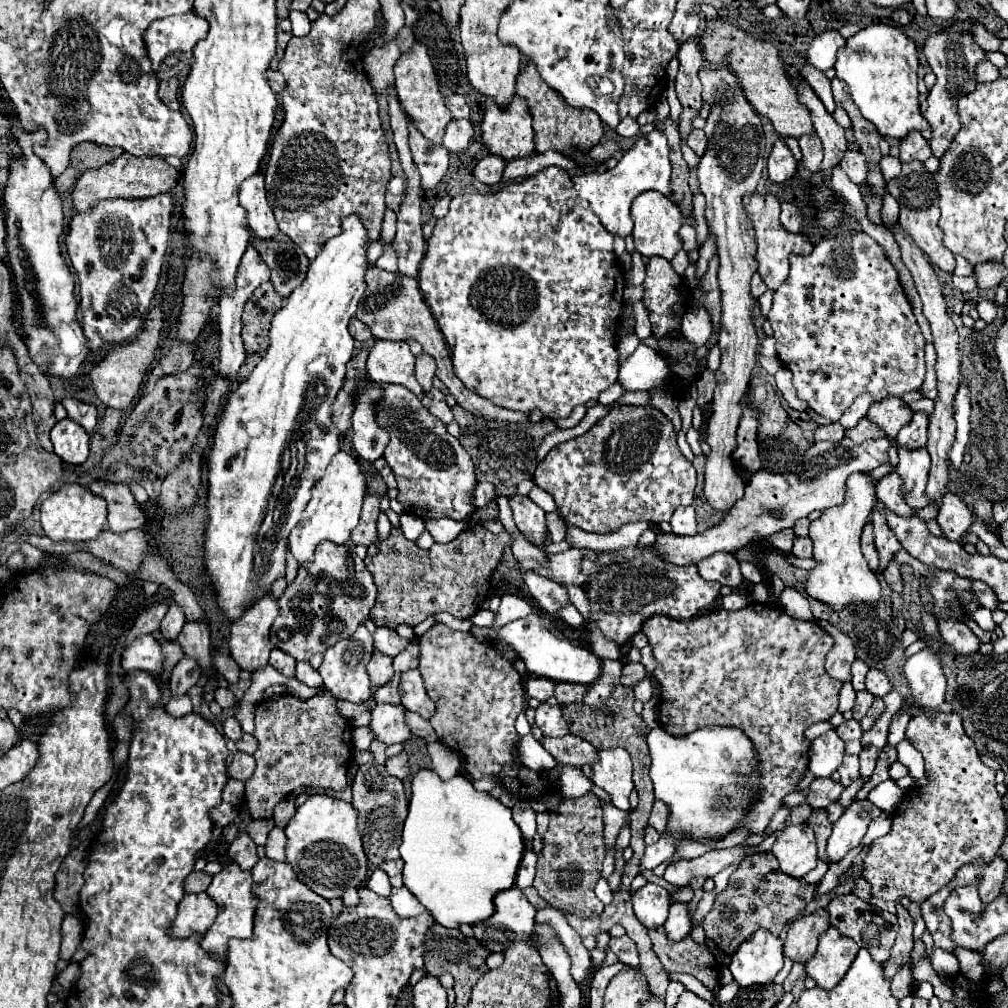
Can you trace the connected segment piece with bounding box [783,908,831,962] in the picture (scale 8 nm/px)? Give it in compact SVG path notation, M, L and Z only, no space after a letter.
M817 908L813 914L803 916L799 920L795 920L789 930L787 930L787 940L783 944L783 952L793 958L793 960L801 960L807 962L815 950L817 950L817 942L819 936L831 928L829 922L829 912L825 908Z

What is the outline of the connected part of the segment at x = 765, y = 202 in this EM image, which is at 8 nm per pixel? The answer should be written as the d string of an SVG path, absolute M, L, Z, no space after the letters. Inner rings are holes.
M747 194L745 196L745 210L749 212L749 218L753 222L755 234L757 234L757 254L755 260L759 264L759 274L763 278L763 282L767 284L767 288L777 290L781 286L781 282L789 276L789 254L809 254L813 250L813 244L809 240L809 236L805 234L793 234L787 232L781 222L779 222L779 214L781 214L781 204L779 198L775 194Z

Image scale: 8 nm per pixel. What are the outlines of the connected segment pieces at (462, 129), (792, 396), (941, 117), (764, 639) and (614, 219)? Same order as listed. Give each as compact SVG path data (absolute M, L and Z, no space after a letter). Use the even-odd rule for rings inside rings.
M451 120L445 130L443 144L449 152L459 154L469 146L471 138L473 138L473 126L469 120Z
M781 368L777 374L775 374L775 384L777 384L777 390L783 394L783 398L787 400L787 404L795 410L805 410L807 404L797 396L797 390L793 386L793 374L787 370L787 368Z
M965 20L965 22L957 22L953 28L947 28L943 32L937 32L937 34L931 34L925 38L923 54L927 58L927 64L935 72L937 82L929 90L929 96L927 96L929 108L923 116L931 124L933 138L929 140L929 144L937 158L941 158L941 154L945 154L945 150L949 148L953 136L957 134L957 130L961 126L959 114L957 114L957 100L977 88L975 68L977 68L977 64L987 60L987 52L975 42L971 30L973 30L973 24Z
M749 604L747 608L743 610L737 610L737 612L727 612L727 610L719 610L719 612L709 612L705 616L697 616L697 618L691 618L691 620L673 620L673 618L667 618L667 616L653 616L653 618L647 618L645 624L643 624L643 634L647 634L649 638L649 644L653 648L653 654L655 654L655 660L657 660L657 670L655 670L655 678L659 680L661 684L661 704L659 704L659 726L673 734L673 736L679 736L679 734L689 734L689 732L695 732L703 726L735 726L735 728L741 728L745 730L745 734L749 734L751 742L757 744L757 750L761 754L761 776L765 776L765 798L761 798L761 802L757 802L757 806L753 806L753 814L747 814L745 820L741 820L739 826L747 826L753 834L763 834L763 830L767 828L767 824L771 822L773 814L783 806L783 798L791 792L797 790L807 766L809 766L809 748L811 748L811 742L805 738L805 730L815 724L815 722L821 722L821 720L829 720L835 712L837 712L837 706L839 706L839 688L841 688L841 682L831 678L825 670L825 656L829 654L829 650L833 648L833 638L821 630L821 626L817 622L803 622L803 620L795 620L791 618L789 614L785 614L783 610L775 610L771 606L765 606L765 604Z
M653 130L651 134L643 136L637 140L637 144L623 154L623 158L617 162L615 168L599 174L581 174L573 176L573 184L577 190L577 196L587 200L591 210L595 210L597 218L609 226L611 234L627 236L633 230L633 220L631 220L631 204L633 200L647 190L657 190L663 192L665 196L671 196L671 160L669 160L669 144L667 136L661 130Z

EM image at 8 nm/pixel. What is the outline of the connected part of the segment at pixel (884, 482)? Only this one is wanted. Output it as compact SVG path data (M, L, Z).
M891 472L877 482L877 498L897 516L915 516L913 508L905 502L903 480L897 472Z

